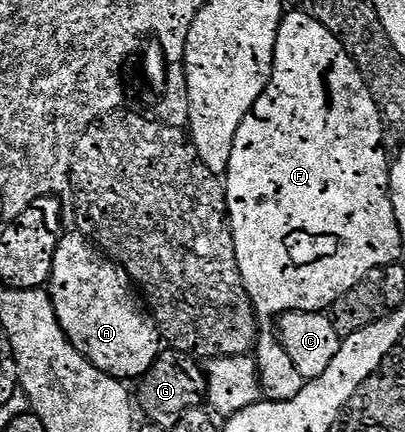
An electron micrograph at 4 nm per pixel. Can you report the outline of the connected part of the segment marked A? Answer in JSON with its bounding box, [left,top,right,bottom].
[47,232,158,380]

